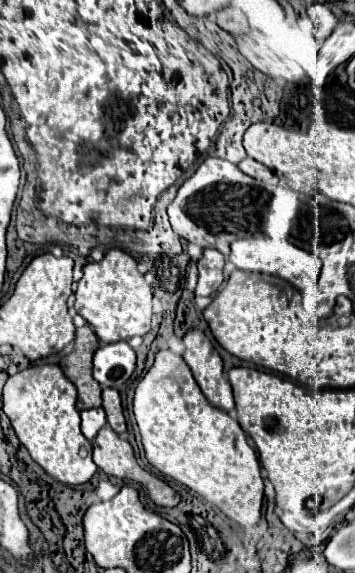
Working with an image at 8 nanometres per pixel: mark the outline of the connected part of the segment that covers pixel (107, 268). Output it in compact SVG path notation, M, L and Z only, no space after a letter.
M110 249L102 261L84 265L84 277L78 281L74 309L82 315L102 343L116 343L134 335L146 335L152 319L152 289L138 271L136 261L122 249Z

